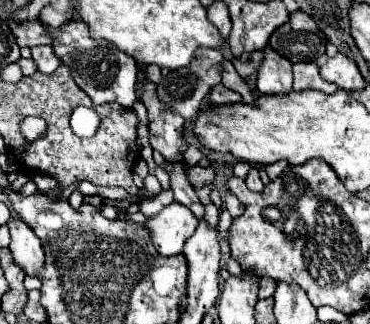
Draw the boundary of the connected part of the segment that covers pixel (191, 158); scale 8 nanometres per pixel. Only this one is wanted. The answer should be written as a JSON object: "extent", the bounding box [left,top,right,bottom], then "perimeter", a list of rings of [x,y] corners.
{"extent":[184,145,204,167],"perimeter":[[[188,145],[186,153],[184,153],[186,167],[190,167],[190,165],[196,165],[196,163],[198,163],[202,157],[204,157],[204,153],[202,153],[202,147],[198,147],[198,145]]]}

